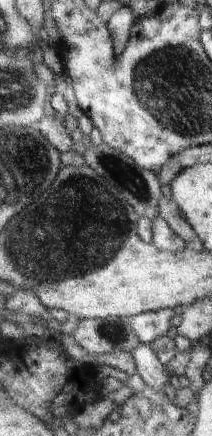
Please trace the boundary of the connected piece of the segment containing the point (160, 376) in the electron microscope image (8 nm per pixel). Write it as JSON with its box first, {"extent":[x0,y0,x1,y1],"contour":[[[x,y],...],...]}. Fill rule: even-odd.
{"extent":[132,344,170,392],"contour":[[[141,344],[135,352],[132,352],[138,366],[140,376],[146,381],[146,384],[165,392],[167,383],[170,382],[169,374],[166,372],[164,362],[161,362],[157,353],[148,344]]]}

